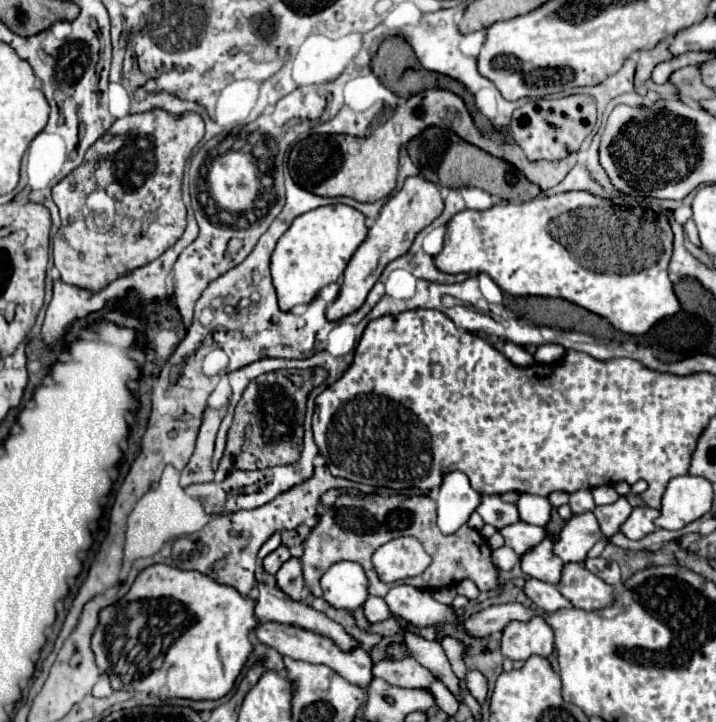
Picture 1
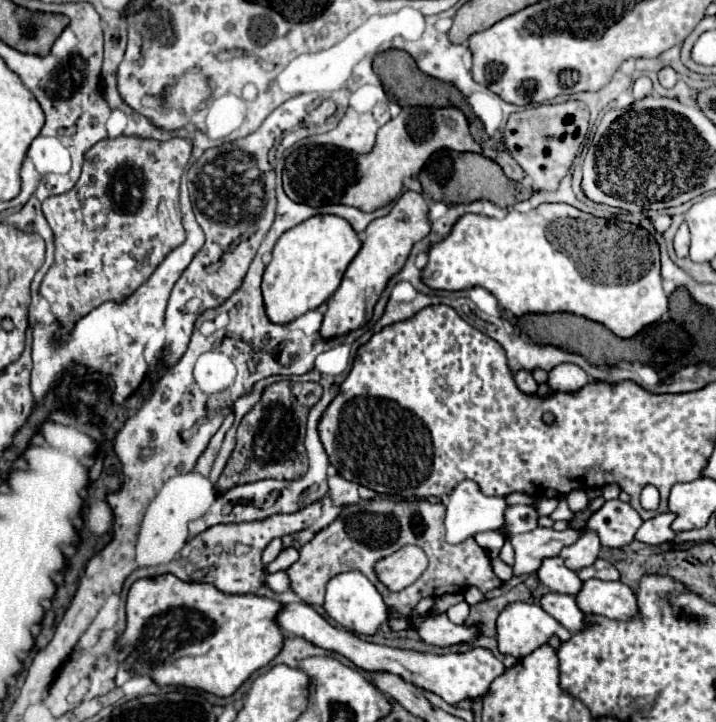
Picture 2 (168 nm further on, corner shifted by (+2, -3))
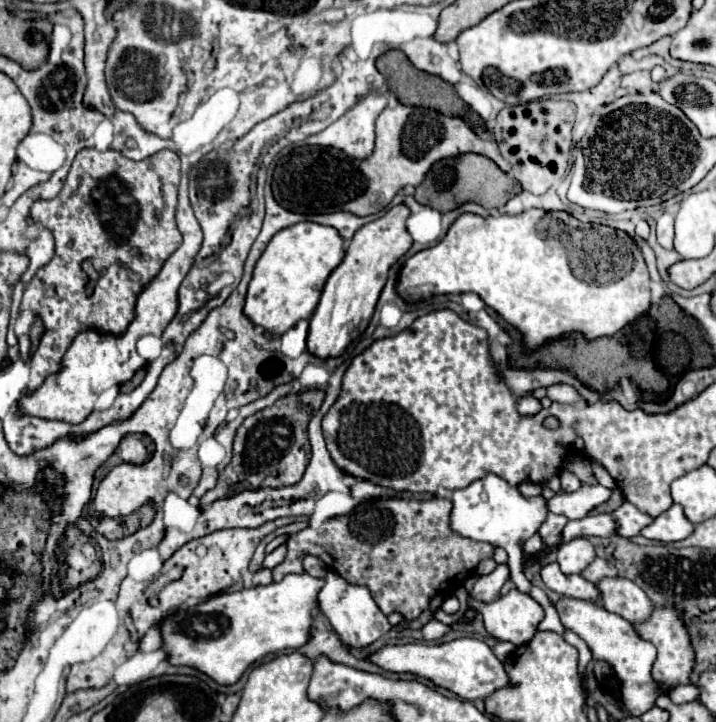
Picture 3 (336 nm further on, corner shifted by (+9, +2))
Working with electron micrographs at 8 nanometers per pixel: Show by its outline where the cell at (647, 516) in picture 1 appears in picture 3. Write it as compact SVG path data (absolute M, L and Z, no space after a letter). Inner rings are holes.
M672 505L668 511L658 515L648 527L640 531L642 537L652 539L652 541L662 541L662 543L672 543L672 541L682 541L692 533L694 525L688 523L684 517L684 511L680 505Z

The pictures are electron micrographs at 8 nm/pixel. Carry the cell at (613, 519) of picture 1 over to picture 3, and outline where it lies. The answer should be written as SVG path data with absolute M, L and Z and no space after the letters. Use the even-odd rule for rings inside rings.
M624 501L624 503L622 503L618 509L614 509L610 515L614 517L614 521L616 521L616 525L618 525L616 533L618 533L620 537L634 537L634 535L638 535L648 523L652 523L652 517L644 515L642 511L638 511L638 509L636 509L632 503L628 503L628 501Z

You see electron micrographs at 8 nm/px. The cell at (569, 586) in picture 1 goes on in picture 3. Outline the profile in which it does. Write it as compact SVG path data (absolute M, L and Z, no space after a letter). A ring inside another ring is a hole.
M604 577L596 589L600 591L596 605L604 607L610 613L616 613L624 617L630 623L642 623L650 617L654 603L648 599L648 595L630 579Z

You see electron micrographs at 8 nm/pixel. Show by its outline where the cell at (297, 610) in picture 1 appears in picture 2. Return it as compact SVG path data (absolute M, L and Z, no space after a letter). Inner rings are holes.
M303 602L301 604L285 604L285 608L277 616L277 622L283 630L287 630L293 636L301 636L301 638L313 642L315 646L343 654L361 670L397 674L417 688L425 688L425 690L435 692L437 696L441 696L449 704L459 704L461 700L483 698L489 692L491 682L505 672L503 662L497 656L493 656L493 652L487 648L471 648L467 652L449 652L449 654L429 654L429 652L399 650L399 648L391 648L391 646L365 642L359 636L355 636L353 632L347 632L345 628L331 626L309 604L303 604Z

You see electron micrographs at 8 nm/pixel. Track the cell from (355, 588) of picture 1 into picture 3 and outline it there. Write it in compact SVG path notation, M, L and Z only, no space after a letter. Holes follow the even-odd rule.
M328 571L328 575L324 577L324 587L318 593L318 607L336 629L340 641L350 647L366 647L374 643L380 635L388 633L392 627L380 607L376 607L376 601L372 599L368 587L352 585L334 571Z

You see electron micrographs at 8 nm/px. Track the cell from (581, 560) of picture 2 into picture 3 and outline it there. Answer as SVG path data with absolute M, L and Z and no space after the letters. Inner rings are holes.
M578 537L578 539L572 539L558 547L556 561L566 575L572 575L572 573L580 573L584 567L588 567L588 563L592 563L594 557L596 555L594 555L592 543L584 537Z

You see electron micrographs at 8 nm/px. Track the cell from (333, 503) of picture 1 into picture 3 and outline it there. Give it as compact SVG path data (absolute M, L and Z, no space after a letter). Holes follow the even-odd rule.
M386 497L386 499L374 499L370 503L358 505L348 515L330 519L322 523L318 529L306 527L304 531L292 535L288 539L288 555L286 559L272 569L274 581L282 581L290 573L304 573L302 559L306 555L318 557L330 571L340 573L350 583L366 585L382 609L384 615L390 613L402 613L406 619L416 619L430 603L434 595L446 595L454 593L458 587L462 587L464 579L474 573L478 563L482 559L492 557L494 547L490 543L472 541L466 537L460 537L450 531L448 519L450 519L452 503L440 497L428 499L428 501L414 501L414 499L400 499L400 497Z

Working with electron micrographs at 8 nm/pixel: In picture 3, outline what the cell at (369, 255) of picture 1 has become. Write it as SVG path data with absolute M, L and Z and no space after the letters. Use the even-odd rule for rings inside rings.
M400 203L380 219L374 219L356 231L346 249L346 257L330 273L320 303L310 319L306 347L312 355L322 359L338 357L348 343L368 327L390 267L412 247L412 235L406 229L408 215L410 209Z

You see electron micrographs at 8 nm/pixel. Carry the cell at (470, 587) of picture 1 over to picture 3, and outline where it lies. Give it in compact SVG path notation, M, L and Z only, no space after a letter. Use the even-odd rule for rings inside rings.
M502 563L502 565L498 565L490 575L480 577L480 579L476 581L476 585L474 585L474 589L472 589L470 595L472 595L474 599L484 601L484 603L494 601L494 599L498 597L498 591L500 591L500 587L504 585L506 579L508 579L508 565Z

